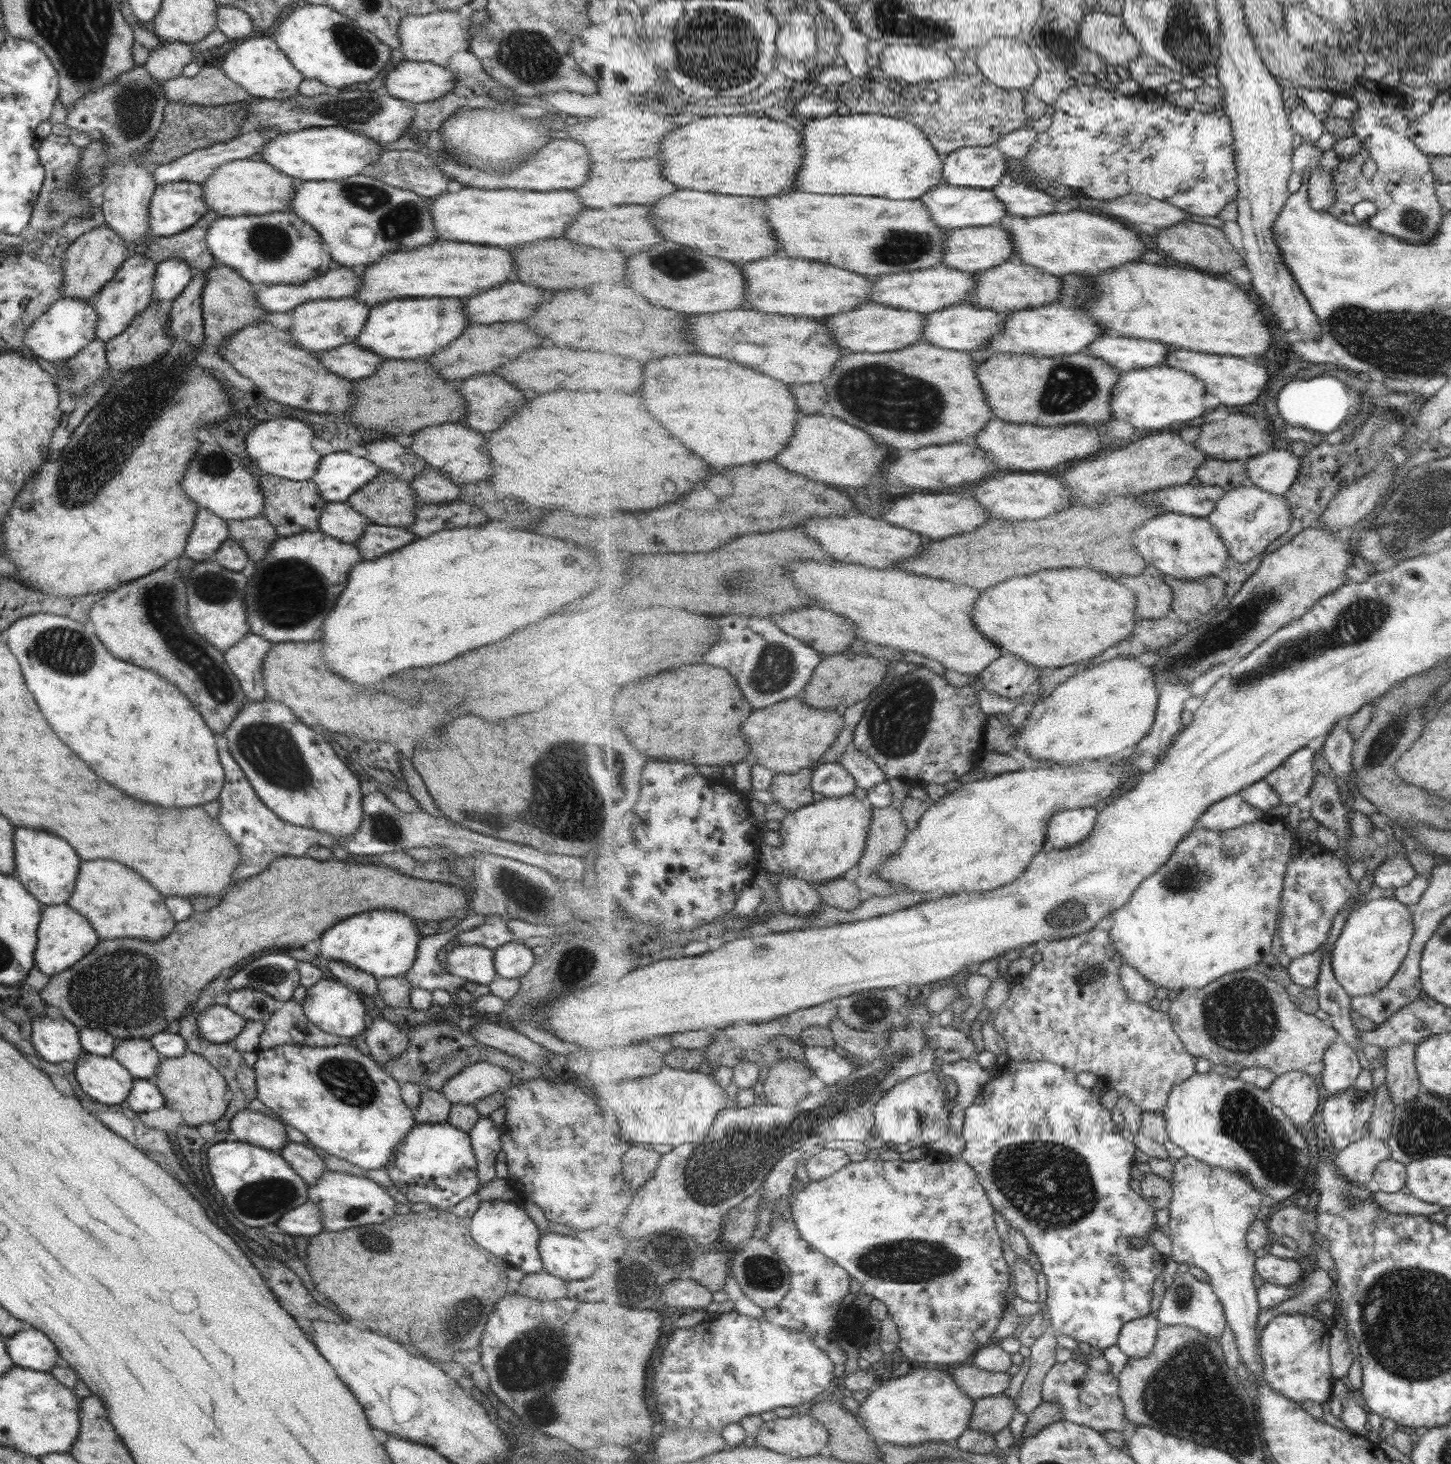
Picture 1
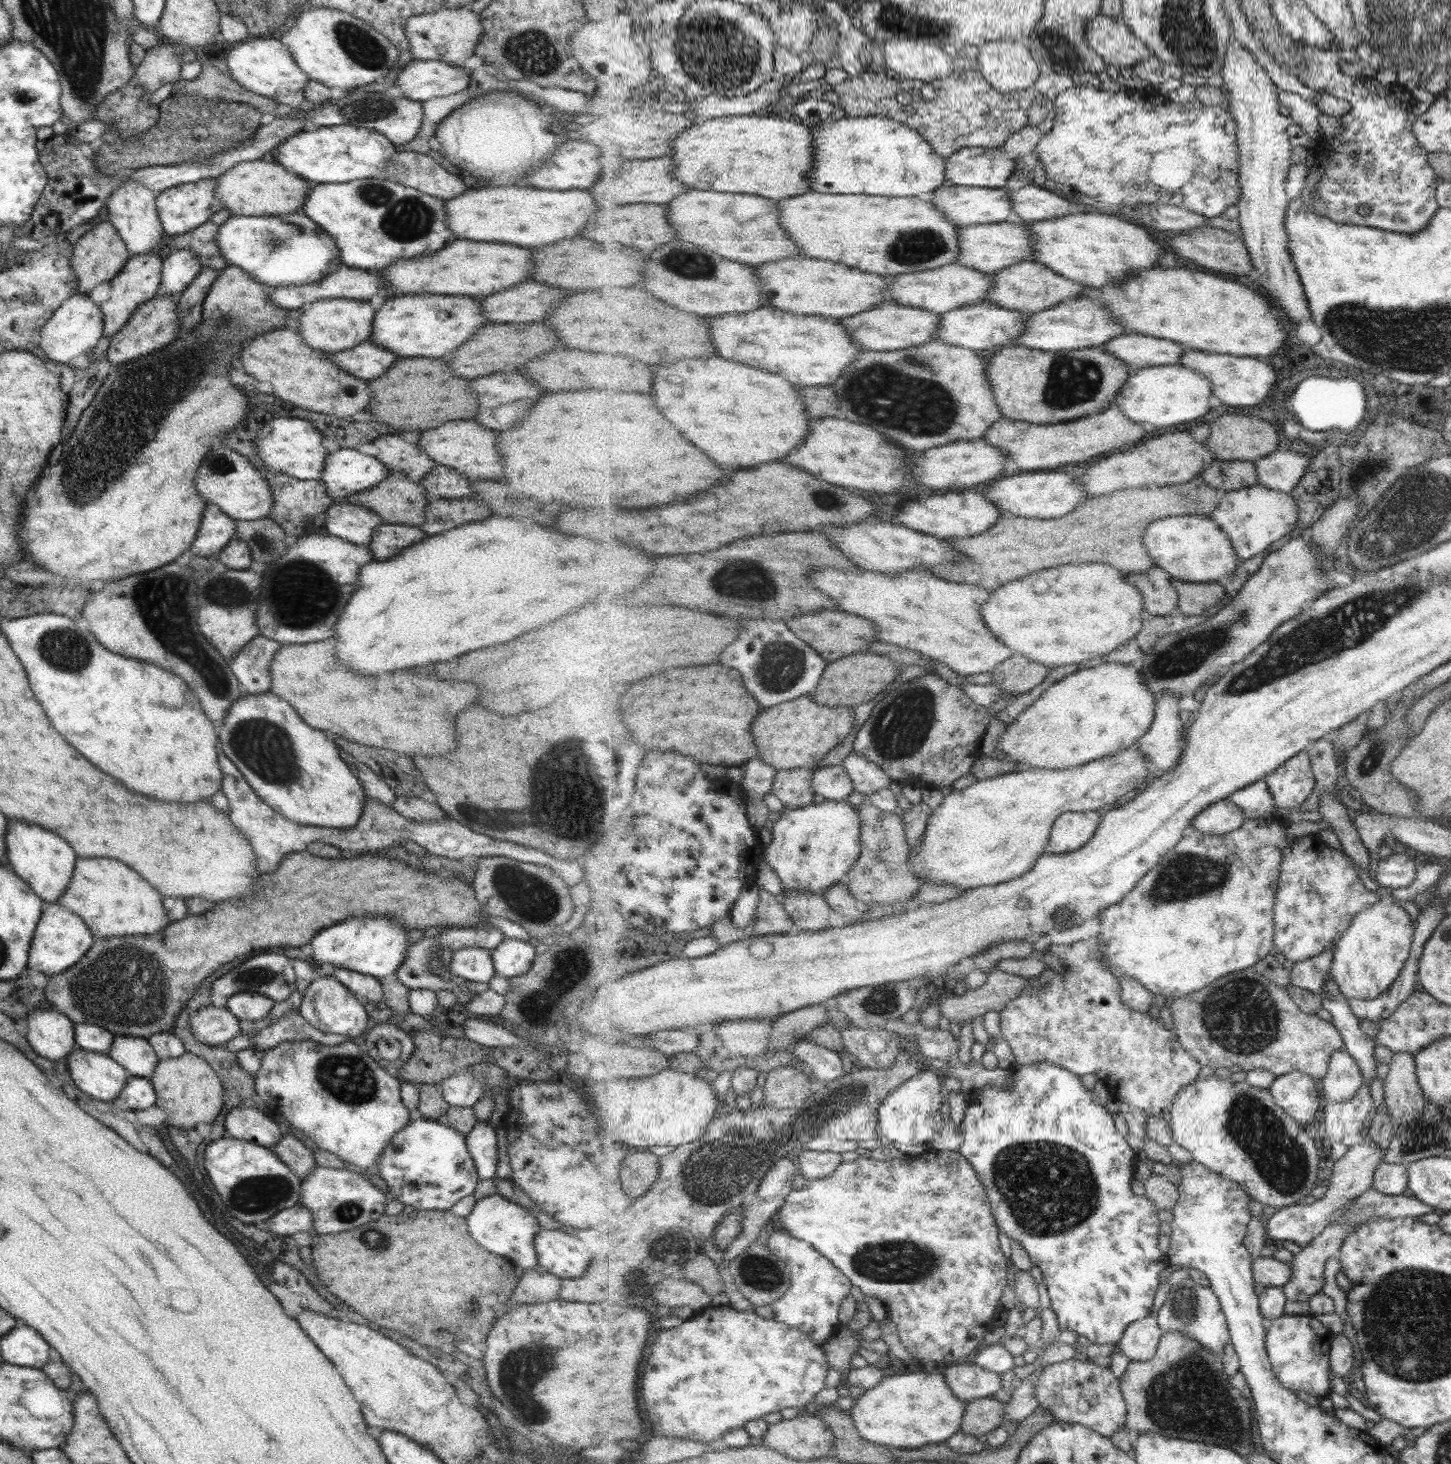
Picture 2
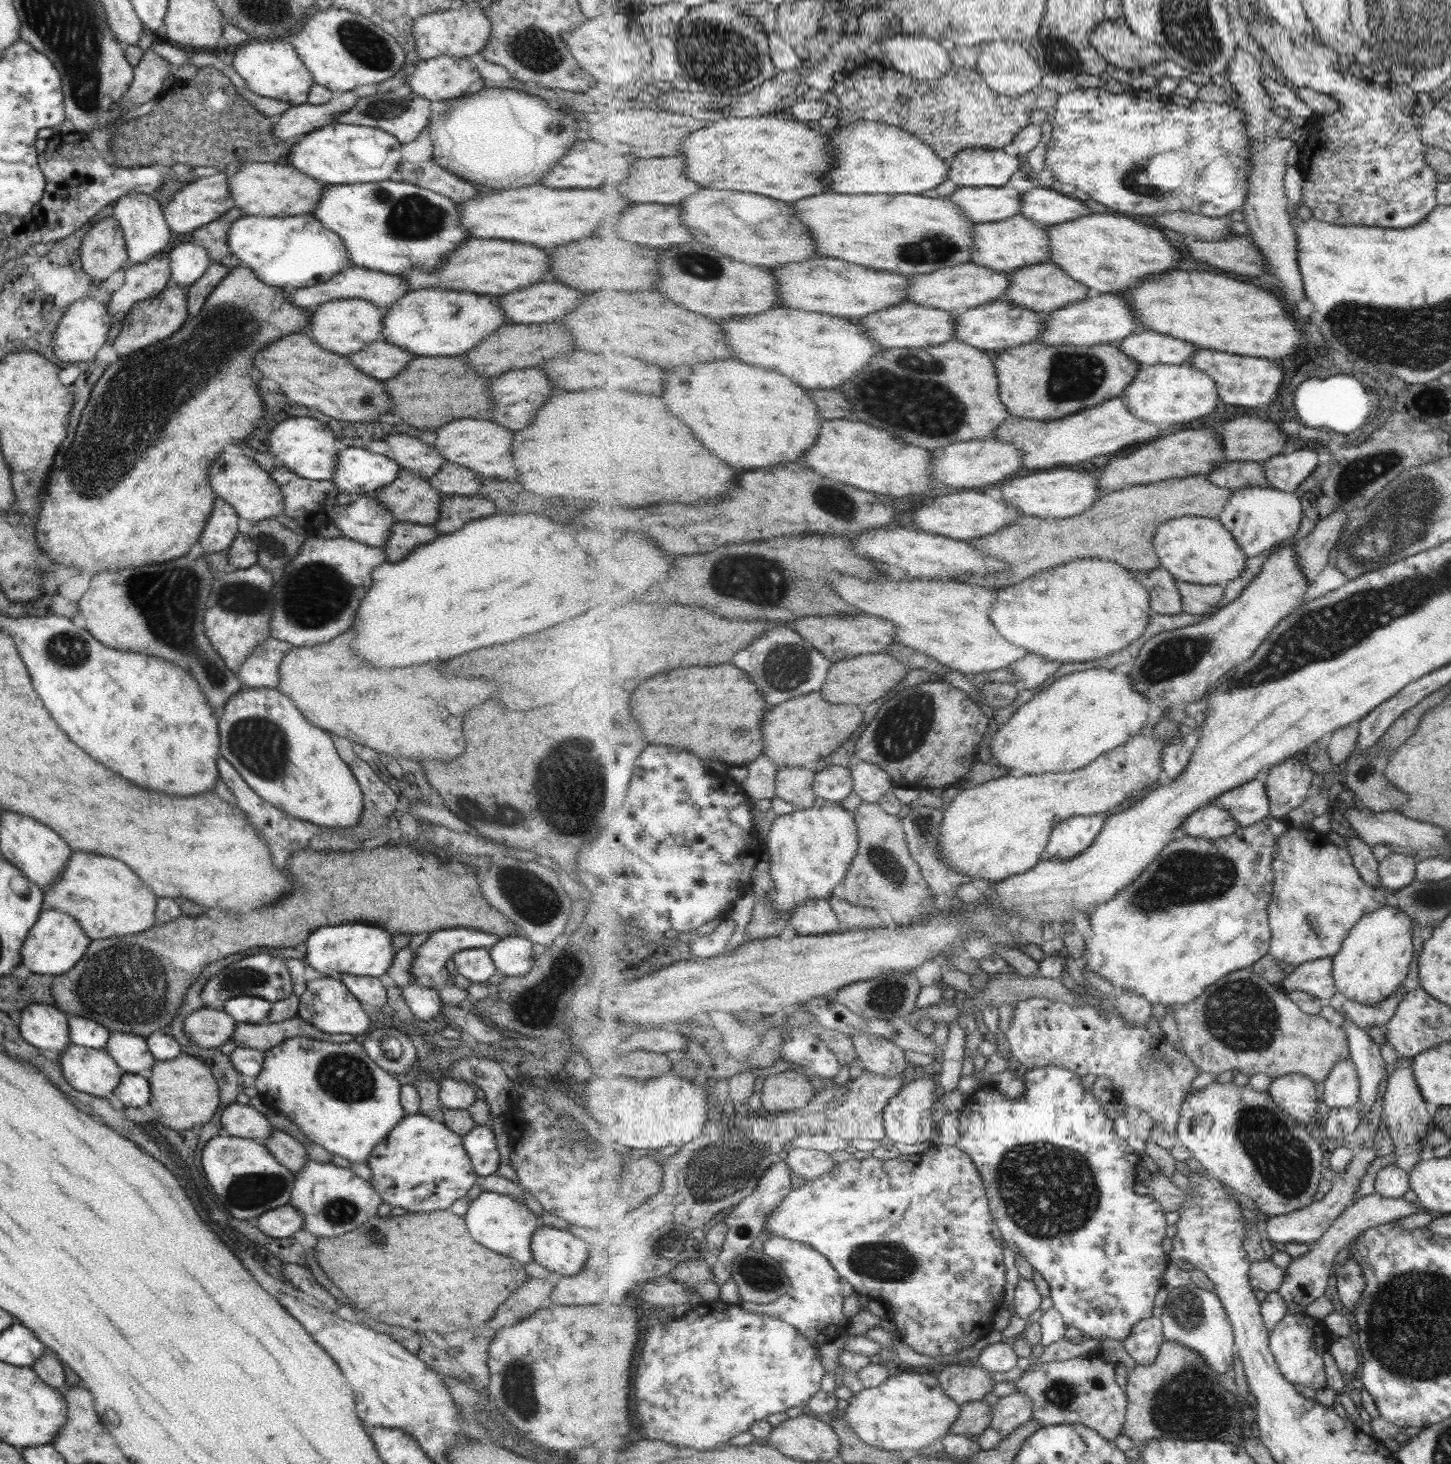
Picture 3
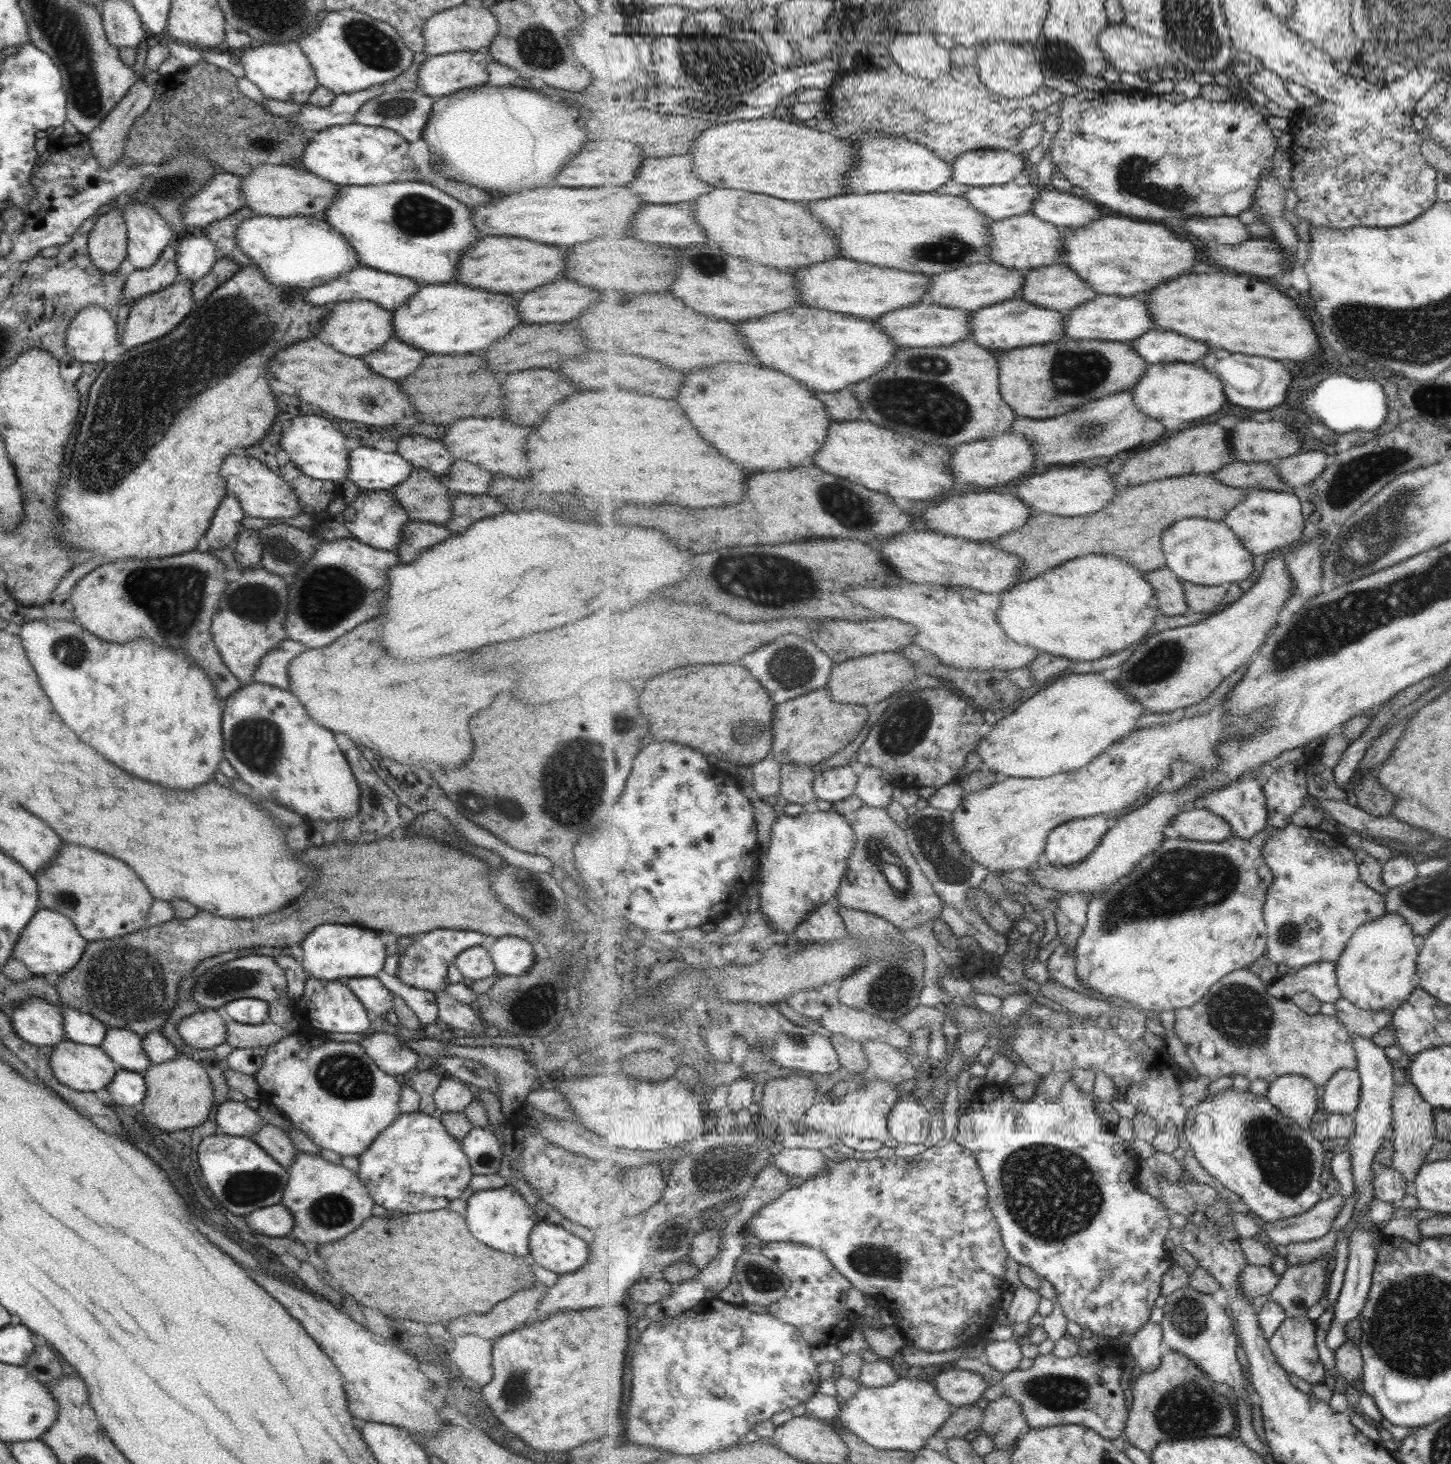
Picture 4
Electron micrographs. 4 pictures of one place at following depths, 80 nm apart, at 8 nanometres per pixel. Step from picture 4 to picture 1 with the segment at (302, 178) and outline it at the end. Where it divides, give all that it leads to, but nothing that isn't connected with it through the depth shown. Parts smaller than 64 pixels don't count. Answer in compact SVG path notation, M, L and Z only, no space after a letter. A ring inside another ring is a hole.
M235 160L222 164L207 180L199 183L201 197L210 211L219 217L259 216L270 212L289 210L298 181L265 162Z

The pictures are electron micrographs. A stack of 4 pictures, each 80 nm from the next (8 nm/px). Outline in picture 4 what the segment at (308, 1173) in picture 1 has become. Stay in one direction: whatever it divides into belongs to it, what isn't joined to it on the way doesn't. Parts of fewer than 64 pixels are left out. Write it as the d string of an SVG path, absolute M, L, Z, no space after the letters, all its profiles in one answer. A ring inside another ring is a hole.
M263 1123L257 1127L254 1134L249 1135L252 1142L257 1144L263 1152L271 1156L279 1166L287 1168L290 1162L295 1160L293 1156L297 1154L297 1149L291 1145L291 1141L279 1127L272 1126L271 1124Z

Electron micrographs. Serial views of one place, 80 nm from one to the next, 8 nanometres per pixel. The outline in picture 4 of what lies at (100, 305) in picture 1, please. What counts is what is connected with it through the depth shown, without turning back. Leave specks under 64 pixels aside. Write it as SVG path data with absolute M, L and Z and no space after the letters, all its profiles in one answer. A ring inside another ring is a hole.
M171 241L162 251L157 261L149 268L135 270L126 277L122 288L122 302L138 300L150 292L157 292L175 280L178 280L178 268L175 265L176 241Z

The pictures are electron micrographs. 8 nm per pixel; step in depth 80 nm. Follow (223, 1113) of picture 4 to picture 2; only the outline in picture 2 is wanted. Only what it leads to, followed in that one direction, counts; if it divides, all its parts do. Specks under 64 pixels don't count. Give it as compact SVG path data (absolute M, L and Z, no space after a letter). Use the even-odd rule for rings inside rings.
M237 1106L229 1110L223 1127L229 1136L246 1140L263 1148L270 1149L282 1135L278 1124L253 1108Z

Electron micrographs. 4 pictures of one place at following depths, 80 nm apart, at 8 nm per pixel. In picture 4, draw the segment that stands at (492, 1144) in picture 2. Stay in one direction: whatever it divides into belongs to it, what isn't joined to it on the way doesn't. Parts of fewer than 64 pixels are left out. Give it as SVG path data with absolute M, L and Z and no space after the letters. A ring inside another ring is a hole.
M472 1128L459 1143L471 1174L493 1174L500 1169L499 1140L486 1128Z

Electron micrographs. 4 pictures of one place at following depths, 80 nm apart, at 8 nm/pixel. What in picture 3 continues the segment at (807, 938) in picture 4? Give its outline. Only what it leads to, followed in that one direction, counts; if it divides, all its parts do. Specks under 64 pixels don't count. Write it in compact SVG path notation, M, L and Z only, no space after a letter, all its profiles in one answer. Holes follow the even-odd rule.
M814 898L791 910L791 922L799 936L817 936L840 932L839 918L829 899Z

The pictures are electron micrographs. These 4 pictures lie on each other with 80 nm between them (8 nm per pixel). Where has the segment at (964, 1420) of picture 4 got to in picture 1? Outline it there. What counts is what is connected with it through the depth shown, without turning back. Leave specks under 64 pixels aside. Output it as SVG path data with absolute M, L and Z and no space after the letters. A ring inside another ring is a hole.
M1003 1393L976 1399L970 1428L991 1433L1007 1428L1018 1412L1017 1401L1017 1398L1011 1399Z

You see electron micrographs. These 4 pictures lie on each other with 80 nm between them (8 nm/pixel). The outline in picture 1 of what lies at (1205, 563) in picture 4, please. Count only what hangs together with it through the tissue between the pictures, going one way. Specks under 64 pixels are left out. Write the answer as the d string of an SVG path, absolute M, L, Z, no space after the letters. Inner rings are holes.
M1173 511L1160 513L1142 524L1135 531L1134 543L1149 566L1158 568L1164 575L1181 580L1221 575L1231 559L1226 542L1206 517Z

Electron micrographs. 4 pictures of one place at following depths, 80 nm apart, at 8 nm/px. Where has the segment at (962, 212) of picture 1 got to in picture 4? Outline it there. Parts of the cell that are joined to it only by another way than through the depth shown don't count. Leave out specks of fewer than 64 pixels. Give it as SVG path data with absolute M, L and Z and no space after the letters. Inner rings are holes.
M1035 180L1025 186L1011 182L995 187L971 187L963 196L989 220L998 221L1031 212L1043 190Z

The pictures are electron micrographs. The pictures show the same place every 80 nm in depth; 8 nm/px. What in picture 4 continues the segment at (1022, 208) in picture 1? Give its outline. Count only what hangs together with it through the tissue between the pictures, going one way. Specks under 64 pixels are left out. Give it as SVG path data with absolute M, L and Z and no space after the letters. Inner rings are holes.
M1045 189L1038 196L1031 213L1065 230L1071 226L1087 226L1103 217L1102 205L1087 196L1071 196L1058 189Z

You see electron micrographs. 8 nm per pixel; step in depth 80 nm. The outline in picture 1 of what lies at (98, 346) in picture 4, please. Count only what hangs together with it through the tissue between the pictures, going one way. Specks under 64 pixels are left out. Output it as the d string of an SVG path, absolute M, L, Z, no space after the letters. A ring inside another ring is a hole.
M76 298L57 299L37 320L34 320L30 326L24 330L24 343L31 352L31 356L43 358L47 362L55 362L56 360L66 360L75 356L84 346L87 346L95 339L95 327L98 319L97 311L94 305L89 306L87 301Z

